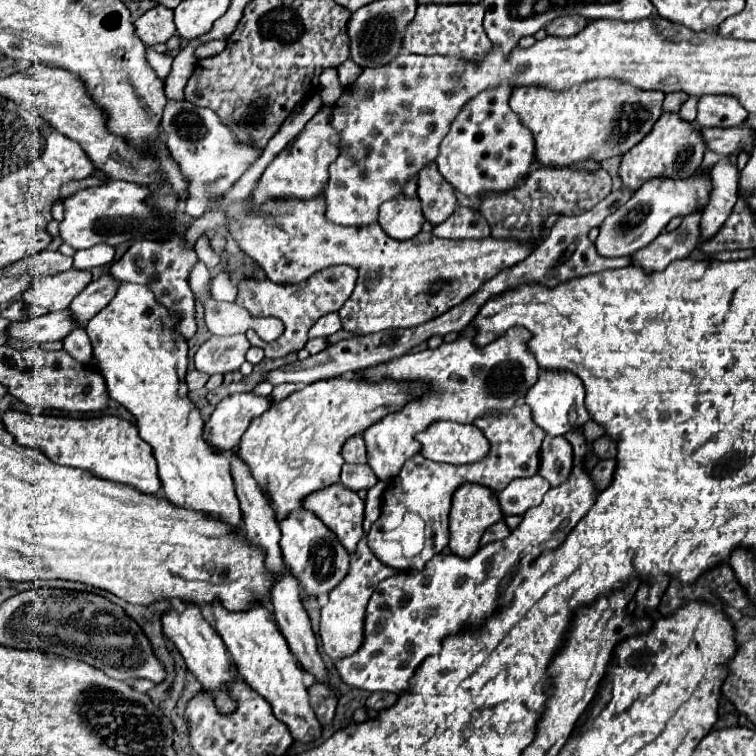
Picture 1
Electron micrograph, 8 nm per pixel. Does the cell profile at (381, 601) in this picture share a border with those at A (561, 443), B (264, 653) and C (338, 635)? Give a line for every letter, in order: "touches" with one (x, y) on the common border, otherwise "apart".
A: touches (573, 462)
B: apart
C: touches (364, 617)

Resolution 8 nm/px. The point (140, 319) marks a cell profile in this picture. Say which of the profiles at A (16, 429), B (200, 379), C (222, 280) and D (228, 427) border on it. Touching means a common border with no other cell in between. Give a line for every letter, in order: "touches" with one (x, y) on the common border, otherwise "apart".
A: touches (152, 454)
B: touches (184, 380)
C: apart
D: touches (210, 446)

